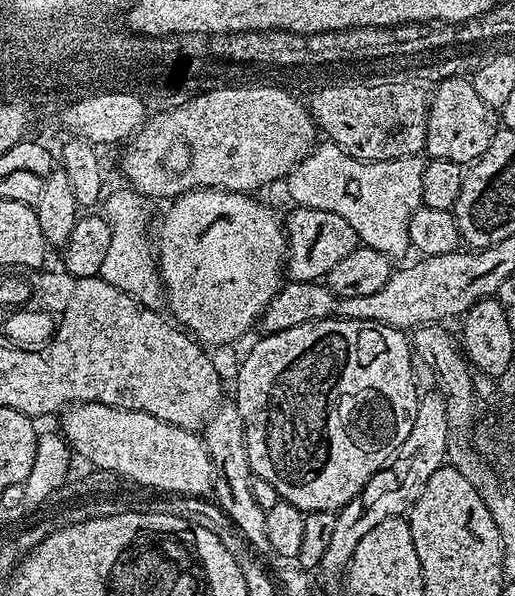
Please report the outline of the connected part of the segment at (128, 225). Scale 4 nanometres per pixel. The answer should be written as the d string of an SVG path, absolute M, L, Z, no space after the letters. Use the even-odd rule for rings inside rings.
M109 190L102 203L102 214L110 225L110 249L106 249L99 278L114 285L114 289L122 289L122 293L134 297L143 307L156 309L161 306L166 292L160 281L160 268L150 246L149 231L153 222L152 211L148 208L150 203L145 196L136 191L123 190ZM148 222L150 222L149 227Z

